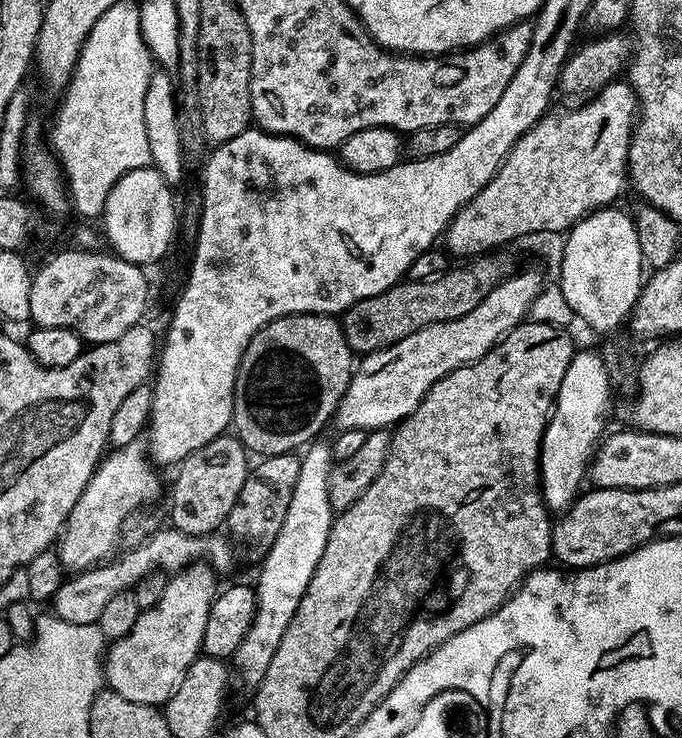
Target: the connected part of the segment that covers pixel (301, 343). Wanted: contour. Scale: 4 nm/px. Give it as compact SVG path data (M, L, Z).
M299 312L271 320L258 330L258 334L254 334L236 371L232 424L237 428L235 431L239 433L240 443L249 453L257 452L260 458L303 449L309 442L315 441L323 433L320 431L335 417L336 407L346 394L353 371L354 353L346 340L343 323L335 315Z

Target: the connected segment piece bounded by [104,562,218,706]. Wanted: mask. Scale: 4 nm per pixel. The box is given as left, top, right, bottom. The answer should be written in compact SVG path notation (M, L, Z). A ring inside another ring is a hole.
M197 562L168 576L165 593L156 606L141 611L130 634L111 641L104 657L104 678L109 689L127 701L163 706L182 686L186 670L202 652L202 634L212 601L218 595L218 573L211 564Z

